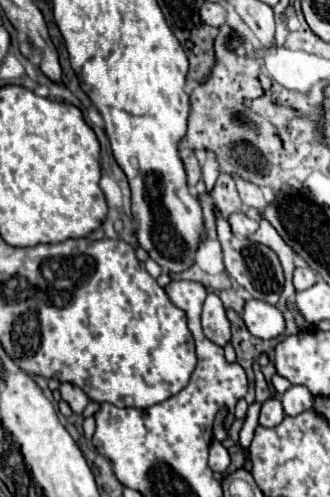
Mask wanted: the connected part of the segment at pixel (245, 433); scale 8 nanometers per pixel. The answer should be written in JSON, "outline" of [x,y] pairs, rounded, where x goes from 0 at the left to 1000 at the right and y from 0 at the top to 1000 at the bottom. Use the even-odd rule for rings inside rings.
{"outline":[[[770,809],[755,817],[748,837],[724,873],[724,893],[745,915],[745,924],[752,924],[752,899],[770,877],[773,861],[782,857],[791,815],[785,809]]]}

